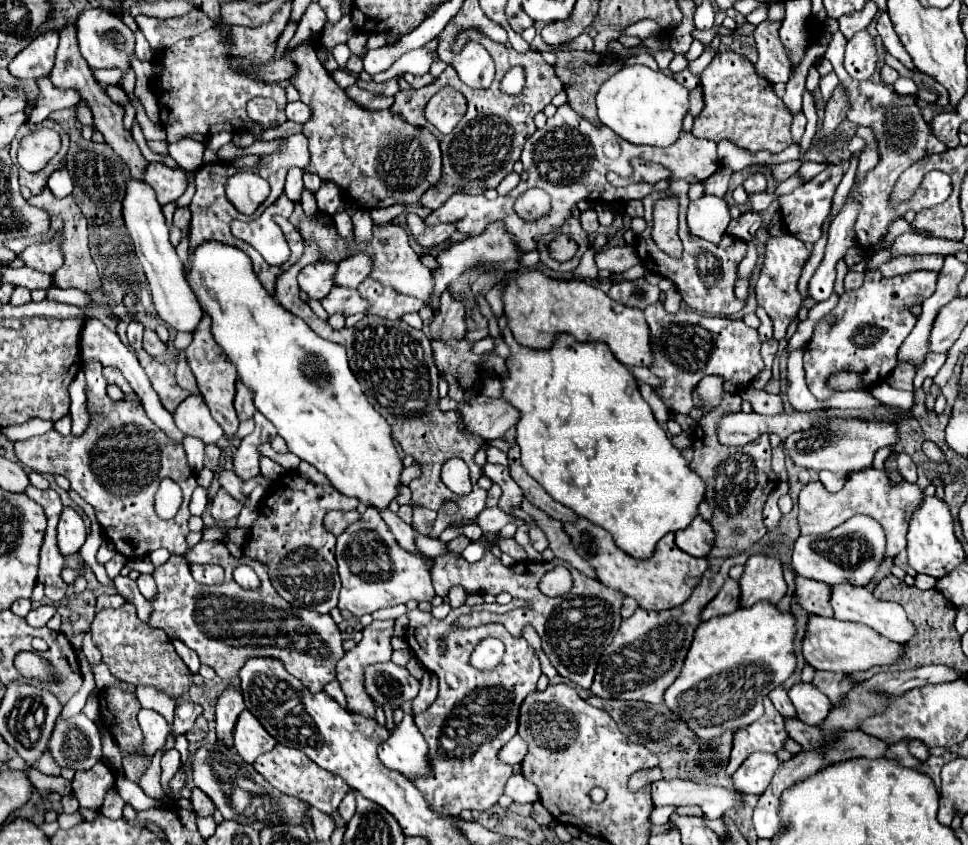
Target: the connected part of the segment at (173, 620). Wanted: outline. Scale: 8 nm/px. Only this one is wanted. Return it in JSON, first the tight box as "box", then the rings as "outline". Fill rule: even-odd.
{"box":[148,542,344,692],"outline":[[[200,542],[186,556],[170,556],[168,562],[154,570],[154,580],[158,584],[158,596],[152,600],[154,612],[148,624],[152,628],[162,628],[168,638],[176,638],[192,648],[200,662],[214,668],[222,680],[236,678],[248,658],[280,660],[310,692],[320,692],[324,684],[334,680],[336,662],[344,654],[342,632],[330,614],[322,616],[286,604],[270,584],[266,564],[246,556],[238,560],[220,542]],[[192,562],[222,566],[226,572],[224,582],[220,586],[196,582],[190,574]],[[240,562],[248,564],[260,576],[260,586],[256,590],[244,590],[234,582],[232,570]]]}

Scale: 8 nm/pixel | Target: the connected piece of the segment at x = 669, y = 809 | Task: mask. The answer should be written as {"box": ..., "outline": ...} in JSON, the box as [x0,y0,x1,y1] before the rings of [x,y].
{"box":[650,806,676,826],"outline":[[[662,806],[662,808],[654,808],[652,816],[650,816],[650,822],[656,824],[656,826],[664,826],[668,824],[670,816],[676,812],[676,806]]]}

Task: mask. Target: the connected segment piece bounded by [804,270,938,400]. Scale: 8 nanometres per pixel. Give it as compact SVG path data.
M868 270L864 286L844 292L838 306L814 326L814 334L804 352L804 372L810 392L818 400L830 398L834 392L826 388L826 380L840 370L862 374L868 386L880 384L896 368L896 350L916 324L916 318L906 308L924 302L934 292L936 278L936 272L926 270L892 278L884 278L878 270Z

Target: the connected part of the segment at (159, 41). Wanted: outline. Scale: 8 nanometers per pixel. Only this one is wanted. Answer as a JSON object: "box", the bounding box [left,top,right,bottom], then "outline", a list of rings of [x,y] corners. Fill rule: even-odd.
{"box":[134,8,214,50],"outline":[[[200,8],[190,10],[184,16],[174,16],[174,18],[166,18],[166,20],[136,16],[134,22],[138,24],[138,30],[144,34],[144,38],[148,40],[148,44],[154,50],[172,46],[180,38],[190,38],[190,36],[214,26],[214,20],[210,20]]]}

